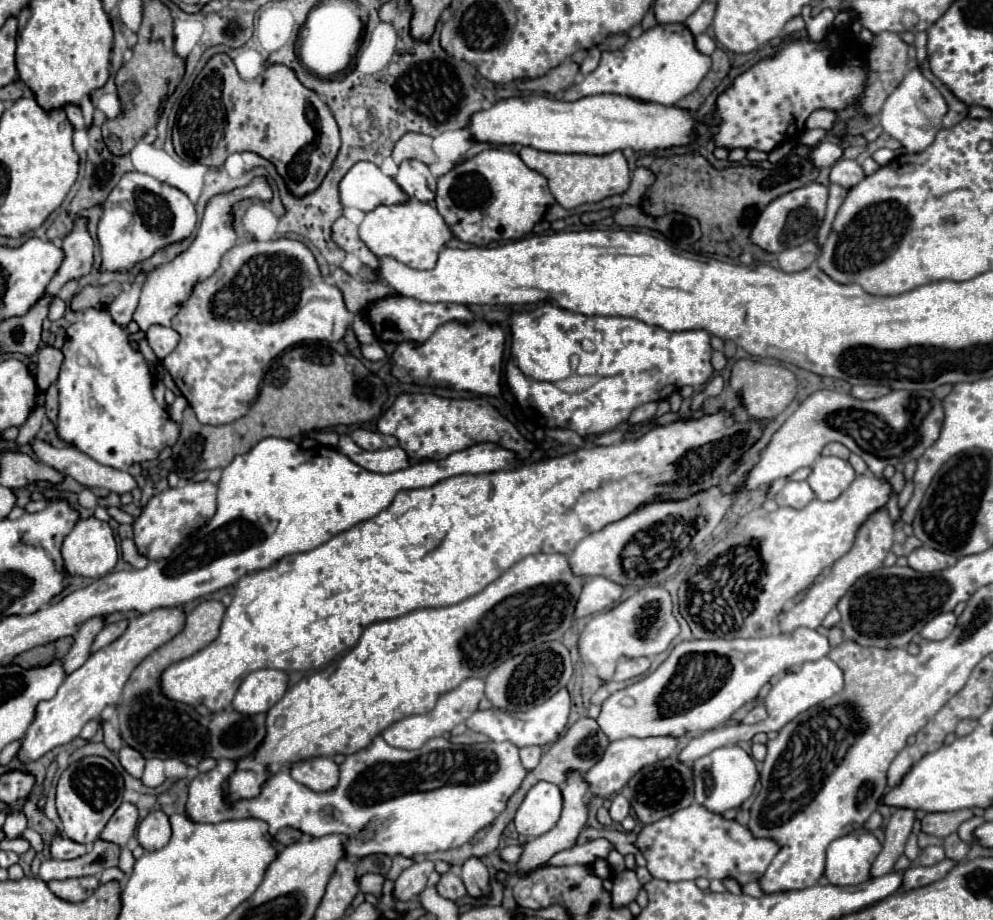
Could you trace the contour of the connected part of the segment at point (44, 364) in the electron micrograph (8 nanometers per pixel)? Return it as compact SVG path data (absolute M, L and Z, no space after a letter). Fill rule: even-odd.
M43 347L37 353L37 387L45 391L59 375L63 363L63 353L55 347Z

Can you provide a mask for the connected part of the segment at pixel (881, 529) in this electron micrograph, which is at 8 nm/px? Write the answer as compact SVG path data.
M881 509L881 511L873 513L873 515L861 525L861 529L859 529L859 533L857 533L855 545L851 547L849 553L845 553L845 555L833 565L831 573L829 573L823 581L811 585L811 587L807 589L805 597L803 597L799 603L795 603L795 605L785 607L785 609L779 611L779 615L777 615L777 619L775 619L777 629L779 629L781 633L791 633L791 631L795 631L795 629L801 627L801 625L803 625L803 627L809 627L809 629L817 629L817 627L823 623L825 615L839 603L839 599L843 597L843 593L847 593L847 589L849 589L859 577L863 577L863 575L867 575L867 573L879 569L879 567L883 565L883 559L885 559L887 553L891 551L891 545L893 545L893 523L891 523L891 519L889 519L889 513L887 513L885 509Z

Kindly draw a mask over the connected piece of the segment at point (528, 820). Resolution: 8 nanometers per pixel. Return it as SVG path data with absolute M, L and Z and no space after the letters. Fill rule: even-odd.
M539 781L527 791L523 803L517 809L513 819L515 829L525 837L535 839L547 833L559 821L561 809L563 809L561 789L553 783Z

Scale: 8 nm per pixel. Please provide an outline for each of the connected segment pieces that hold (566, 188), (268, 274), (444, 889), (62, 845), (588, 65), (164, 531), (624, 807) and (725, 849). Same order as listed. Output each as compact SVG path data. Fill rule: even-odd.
M523 147L519 155L527 167L545 175L553 197L565 209L573 209L583 203L595 203L605 197L619 195L629 187L631 181L629 167L621 151L613 151L607 155L585 155L585 153L563 155L563 153L545 153L533 147Z
M277 239L277 241L243 241L239 245L235 245L231 251L227 251L221 259L221 267L213 273L213 277L209 277L207 281L201 281L193 287L191 291L191 297L189 301L181 307L181 311L173 317L173 323L171 327L181 335L181 341L179 345L173 349L173 353L169 353L165 359L163 359L163 365L167 367L167 371L173 375L175 379L175 385L179 387L179 391L183 393L183 397L189 401L189 405L193 407L199 423L205 423L205 425L225 425L225 423L231 423L243 415L247 415L249 411L249 405L253 403L253 399L257 397L259 393L259 385L261 385L261 379L263 379L265 371L270 367L271 362L281 351L285 351L287 347L291 345L297 345L303 342L309 341L341 341L347 327L349 327L349 311L345 309L345 303L343 303L343 295L341 291L335 287L335 285L327 285L323 279L321 279L321 273L319 273L319 267L317 267L317 261L313 257L313 253L301 243L301 241L293 241L293 239Z
M449 871L449 873L443 873L439 883L437 883L437 893L445 899L451 899L451 901L459 901L461 897L467 895L467 889L463 885L463 879L459 877L459 873L455 871Z
M59 833L51 841L51 857L53 859L75 859L75 857L81 857L85 853L87 853L85 845L75 843L67 837L59 837Z
M591 47L589 49L589 53L587 53L587 59L581 63L581 75L587 75L587 73L591 73L597 65L599 65L599 57L601 57L601 51L599 51L599 47Z
M211 481L187 483L185 487L167 489L155 495L147 503L143 513L135 519L135 545L139 553L145 557L153 557L153 561L169 557L191 531L211 521L215 509L217 509L217 483Z
M617 795L611 803L611 809L609 809L609 815L613 821L623 821L627 815L629 815L629 801L623 797L623 795Z
M691 805L657 823L645 825L639 833L637 847L647 859L647 869L655 879L683 881L683 879L725 879L733 877L739 885L755 881L773 861L779 847L769 839L755 839L751 831L737 821L727 821L701 805Z

